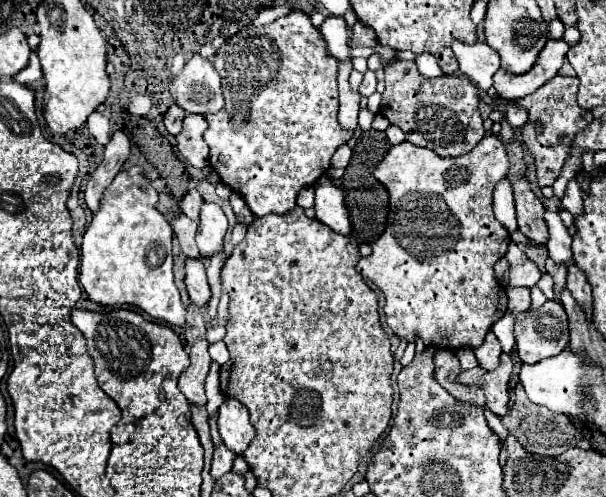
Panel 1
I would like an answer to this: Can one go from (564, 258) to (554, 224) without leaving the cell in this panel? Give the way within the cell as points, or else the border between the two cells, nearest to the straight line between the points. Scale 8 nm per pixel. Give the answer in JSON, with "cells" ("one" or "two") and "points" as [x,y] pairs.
{"cells":"one","points":[[563,255]]}

